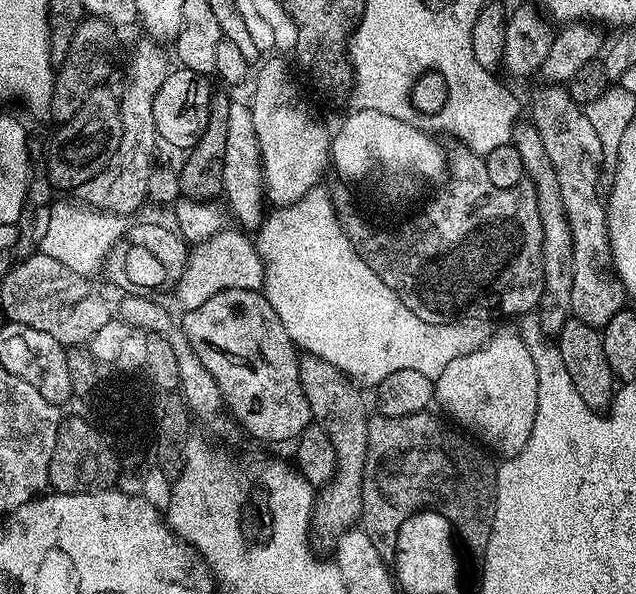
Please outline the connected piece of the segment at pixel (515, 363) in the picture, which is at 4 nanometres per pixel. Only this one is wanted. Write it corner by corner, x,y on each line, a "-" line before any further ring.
493,332
480,349
450,359
434,384
438,405
440,401
441,407
452,413
451,420
457,426
465,425
460,427
473,438
481,437
504,459
516,457
526,447
538,415
538,371
519,332

